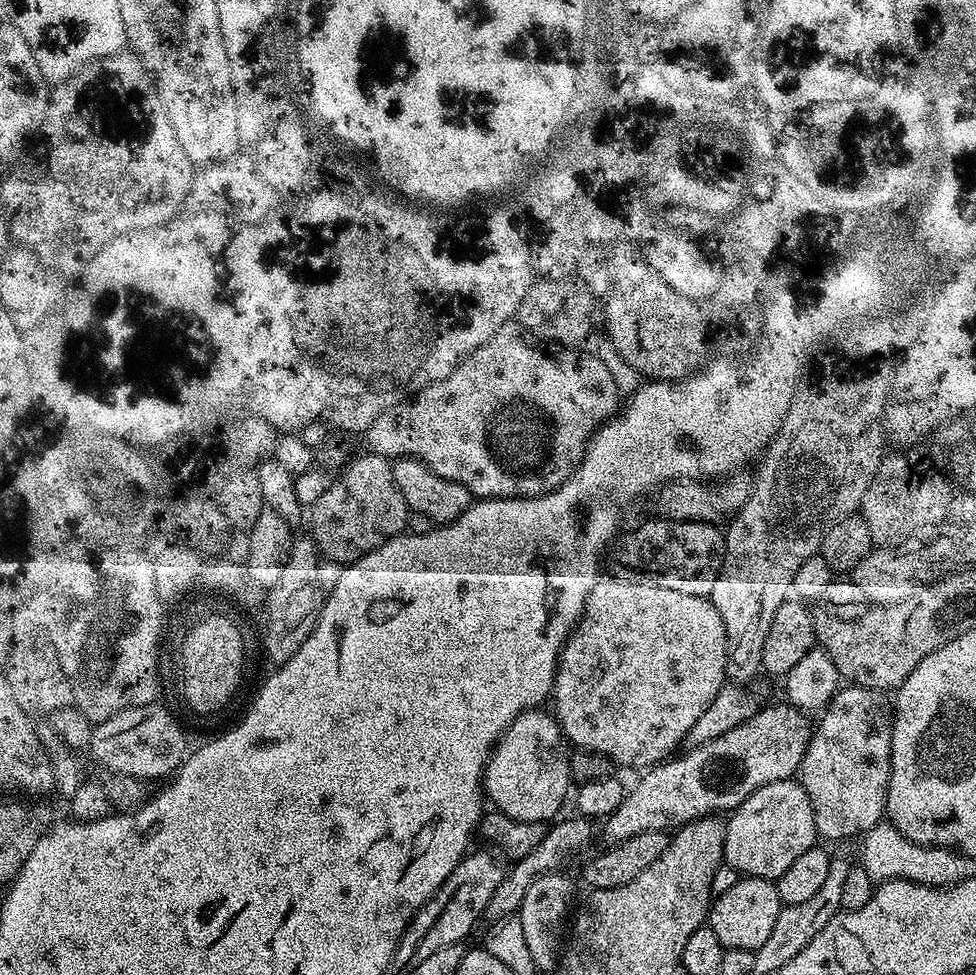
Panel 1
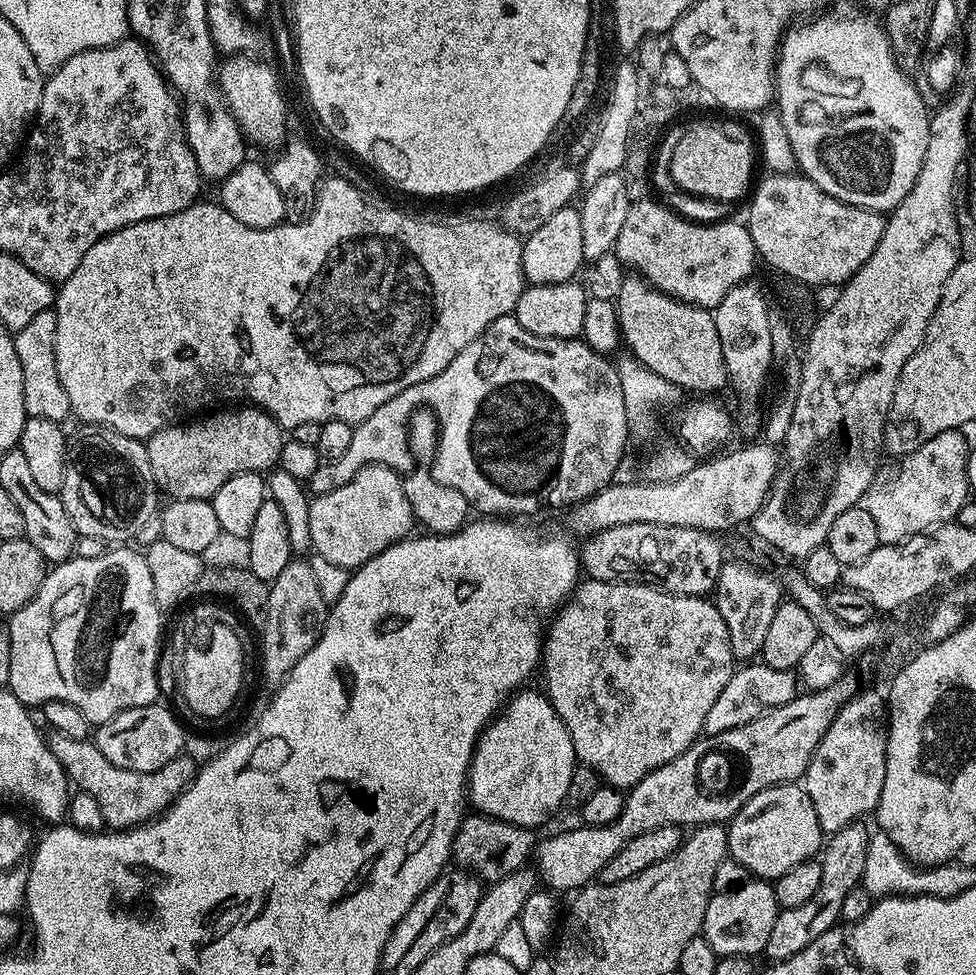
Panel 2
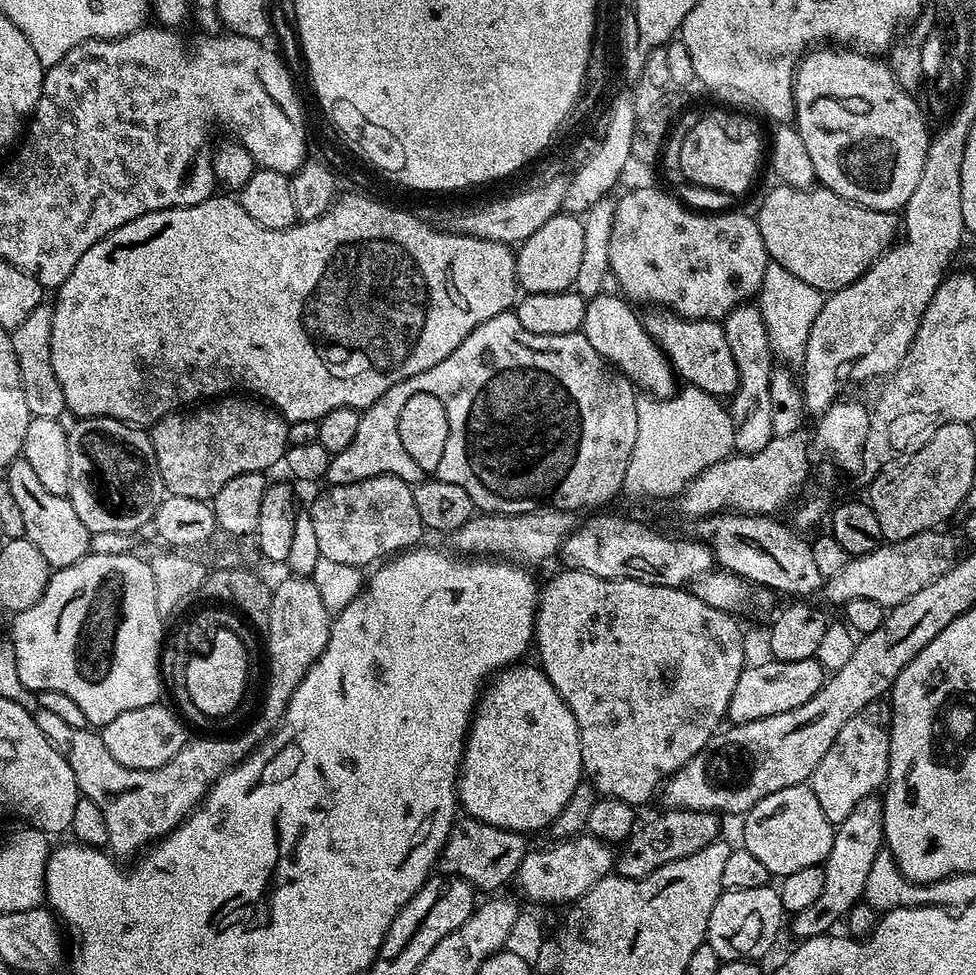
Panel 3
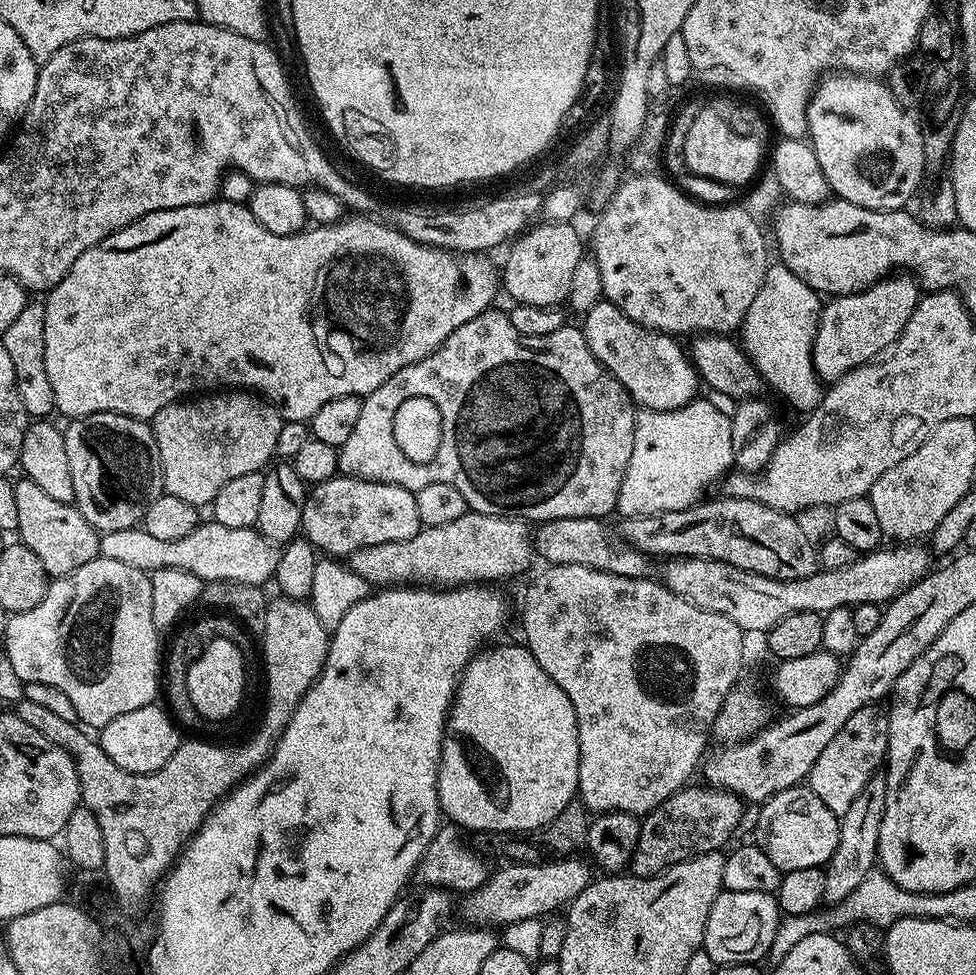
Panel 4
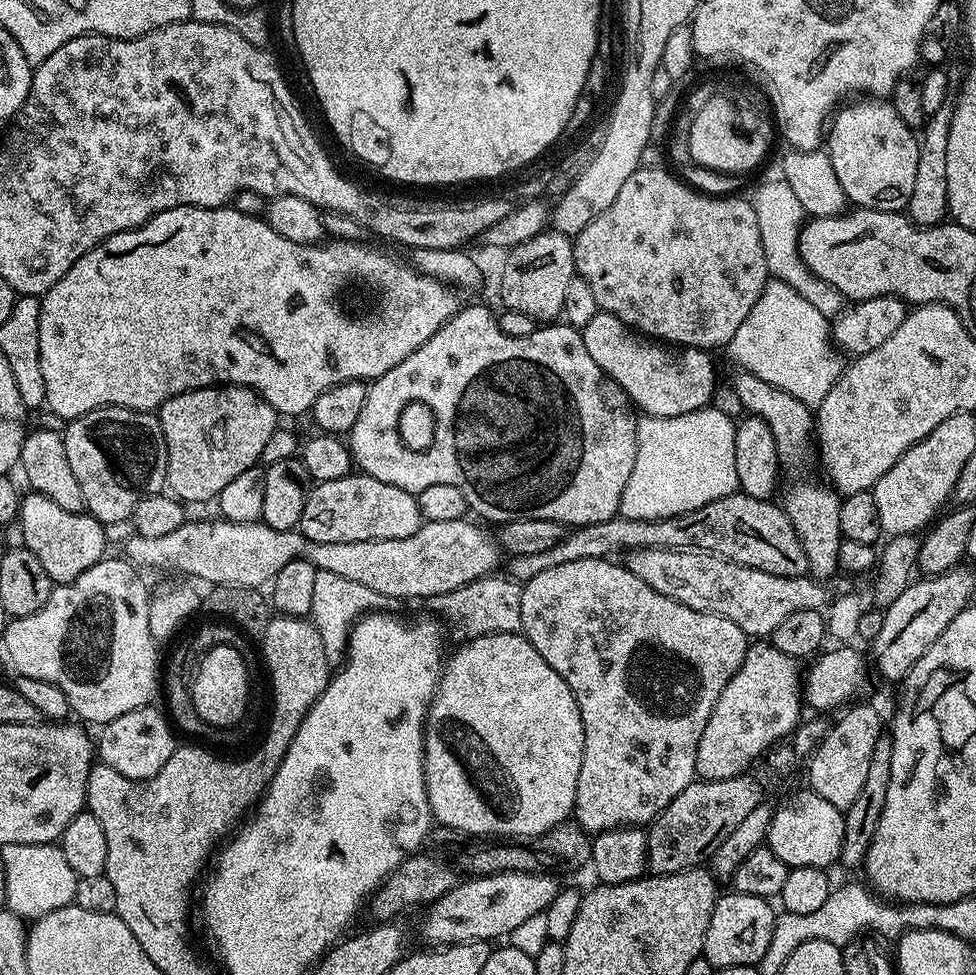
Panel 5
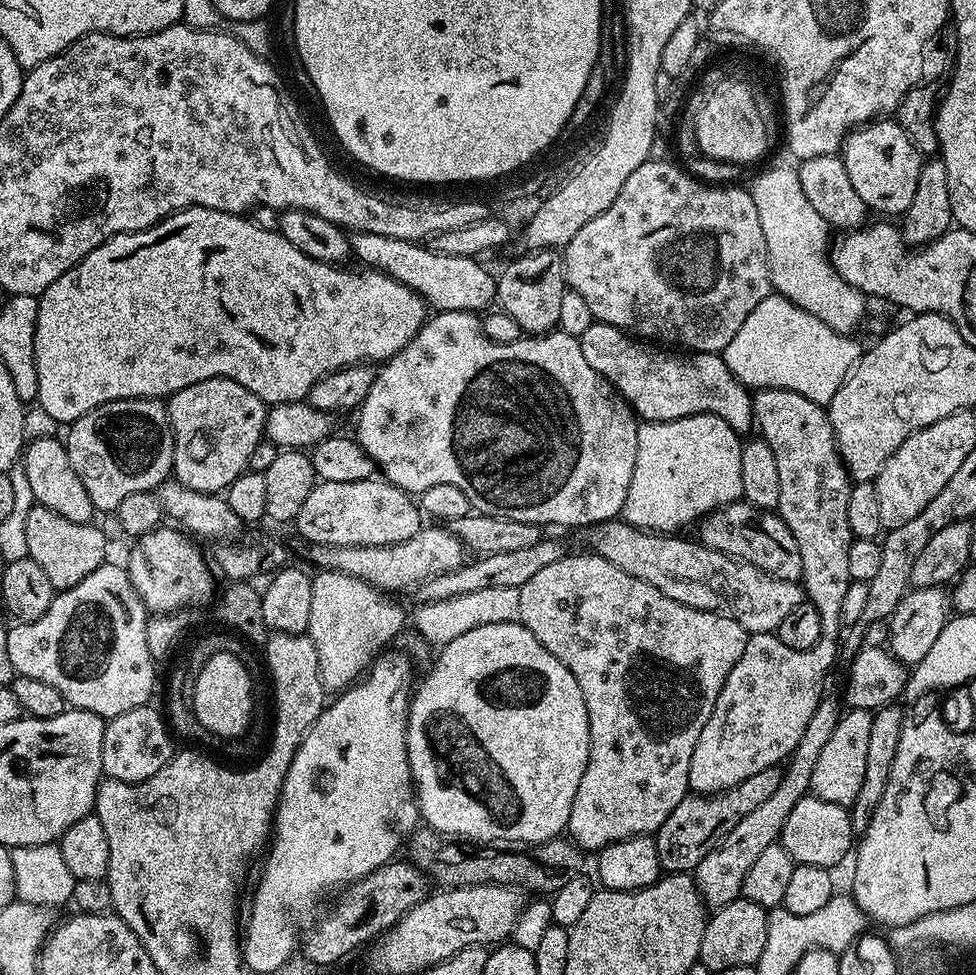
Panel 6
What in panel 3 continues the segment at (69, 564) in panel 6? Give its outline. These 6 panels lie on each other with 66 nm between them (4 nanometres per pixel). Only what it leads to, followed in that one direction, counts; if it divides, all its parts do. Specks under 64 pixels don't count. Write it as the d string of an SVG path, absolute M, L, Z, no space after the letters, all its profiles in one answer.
M17 458L8 465L6 475L8 475L6 482L10 486L10 494L14 494L14 502L18 502L18 507L22 510L23 539L34 542L34 546L38 546L42 558L46 558L46 562L53 570L74 566L74 562L89 555L88 547L92 533L86 526L82 526L82 520L78 518L78 514L74 514L74 506L68 501L67 496L55 496L50 494L50 490L45 490L42 482L38 482L38 478L34 478L34 470L30 470L30 462L26 462L22 458Z

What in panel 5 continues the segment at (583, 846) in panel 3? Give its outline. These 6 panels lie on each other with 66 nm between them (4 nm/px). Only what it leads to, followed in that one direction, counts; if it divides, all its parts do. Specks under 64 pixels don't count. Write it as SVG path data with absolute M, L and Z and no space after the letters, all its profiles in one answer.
M499 872L493 876L472 876L461 879L442 898L427 905L424 925L420 932L432 946L461 944L471 940L495 942L499 936L511 937L522 922L534 918L534 914L545 913L559 894L562 884L555 875L547 872L522 874L521 872Z

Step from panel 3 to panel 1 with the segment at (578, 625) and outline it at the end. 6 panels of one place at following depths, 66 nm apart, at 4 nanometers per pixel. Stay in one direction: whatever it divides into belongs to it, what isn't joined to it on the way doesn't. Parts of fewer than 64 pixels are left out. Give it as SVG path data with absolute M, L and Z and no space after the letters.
M609 575L607 578L601 578L594 590L590 590L584 612L572 633L568 635L568 640L560 652L560 660L556 663L556 677L550 700L551 703L556 703L554 715L560 721L560 731L564 733L565 741L573 749L597 752L610 758L613 765L619 767L621 764L624 768L647 770L652 765L669 759L681 747L679 744L683 745L687 741L690 726L694 726L694 722L702 718L706 706L710 706L720 689L725 687L727 675L726 626L722 626L722 618L711 599L694 594L678 594L678 590L662 590L659 586L638 586L638 582L626 582L619 580L617 576Z

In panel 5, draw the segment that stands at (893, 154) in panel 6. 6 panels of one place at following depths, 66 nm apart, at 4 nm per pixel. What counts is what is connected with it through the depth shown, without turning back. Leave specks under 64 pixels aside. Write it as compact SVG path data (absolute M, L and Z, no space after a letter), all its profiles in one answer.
M856 98L845 103L831 117L826 132L826 151L847 199L857 208L883 212L907 209L918 171L919 145L914 129L898 118L891 103L880 98Z

